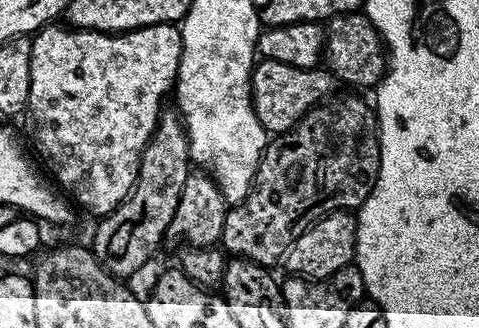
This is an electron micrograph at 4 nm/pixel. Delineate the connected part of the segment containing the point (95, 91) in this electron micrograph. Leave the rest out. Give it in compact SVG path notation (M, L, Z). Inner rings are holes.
M50 22L32 37L31 90L29 91L27 116L33 119L33 144L37 147L38 153L36 152L36 155L39 157L39 160L39 155L41 155L42 161L40 160L40 163L42 165L45 163L49 167L50 173L48 172L48 175L78 205L81 203L87 211L98 212L98 217L104 218L109 213L114 212L129 197L129 191L133 189L133 183L137 181L137 171L141 165L141 155L151 138L151 134L155 130L157 120L161 117L163 111L161 103L164 102L165 95L168 92L170 95L174 91L177 83L177 71L179 70L179 58L181 57L181 30L177 24L156 24L146 28L137 28L134 32L110 34L108 32L95 32L87 28L74 28L72 26L60 28L59 25L60 23Z

